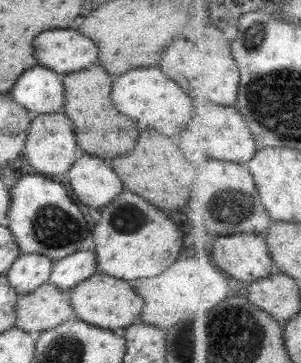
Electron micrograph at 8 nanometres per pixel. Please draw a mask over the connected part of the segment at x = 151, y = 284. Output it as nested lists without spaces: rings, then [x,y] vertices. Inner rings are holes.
[[[184,258],[184,260],[178,260],[174,264],[170,264],[162,274],[158,276],[152,276],[152,278],[140,278],[134,282],[134,292],[142,298],[142,312],[140,312],[140,318],[144,324],[150,324],[150,326],[160,326],[160,328],[168,328],[172,324],[176,324],[178,320],[184,320],[184,318],[198,318],[198,314],[208,314],[214,306],[218,306],[220,302],[224,302],[230,294],[230,284],[228,284],[228,278],[226,274],[216,268],[210,258]]]

